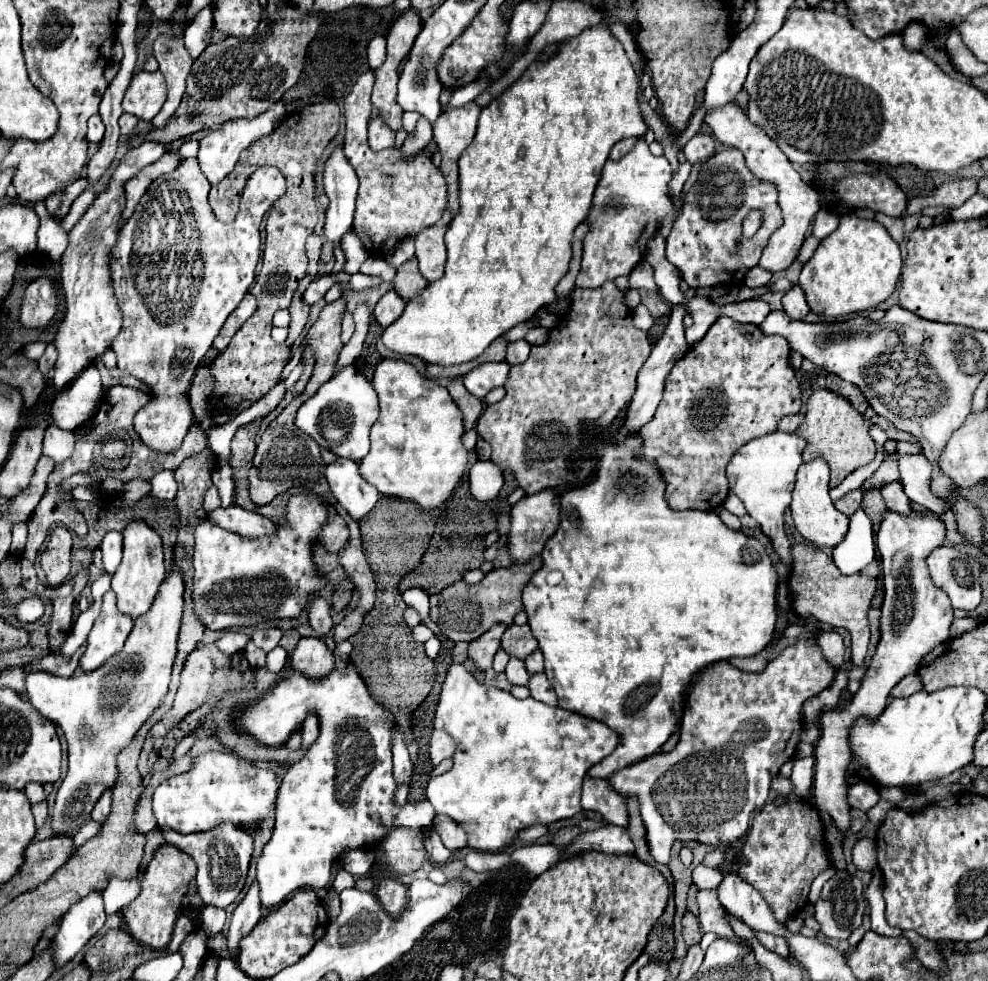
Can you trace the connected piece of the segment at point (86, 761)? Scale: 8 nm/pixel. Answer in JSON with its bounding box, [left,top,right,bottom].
[26,569,184,833]

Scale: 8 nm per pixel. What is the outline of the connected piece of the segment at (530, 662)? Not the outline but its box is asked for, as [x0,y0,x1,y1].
[526,649,544,675]

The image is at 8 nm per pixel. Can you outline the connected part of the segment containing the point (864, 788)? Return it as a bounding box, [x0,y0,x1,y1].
[848,781,880,811]

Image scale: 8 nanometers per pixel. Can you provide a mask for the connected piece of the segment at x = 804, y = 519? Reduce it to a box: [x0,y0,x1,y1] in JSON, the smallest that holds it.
[790,459,848,547]

